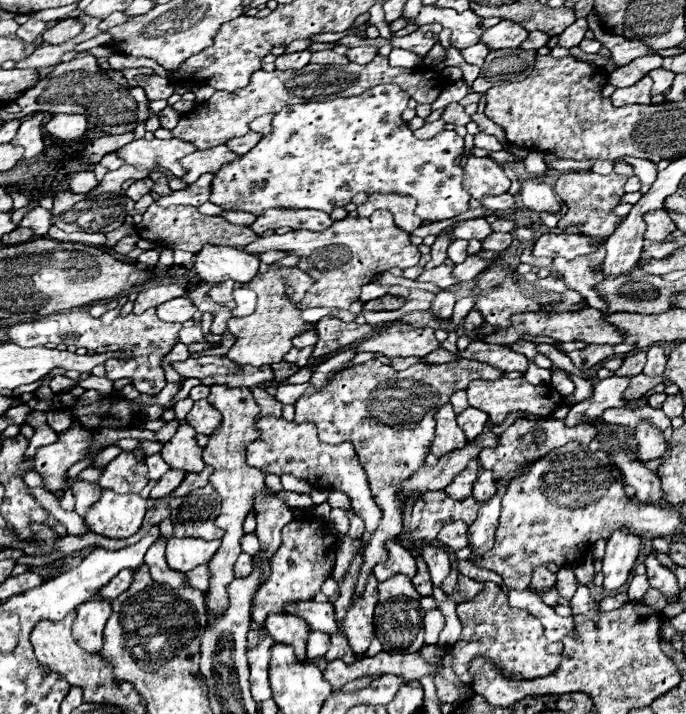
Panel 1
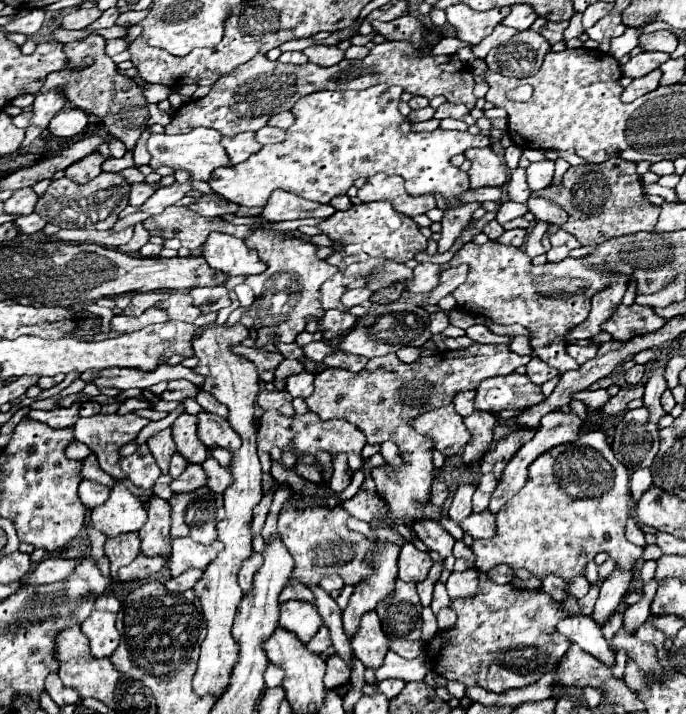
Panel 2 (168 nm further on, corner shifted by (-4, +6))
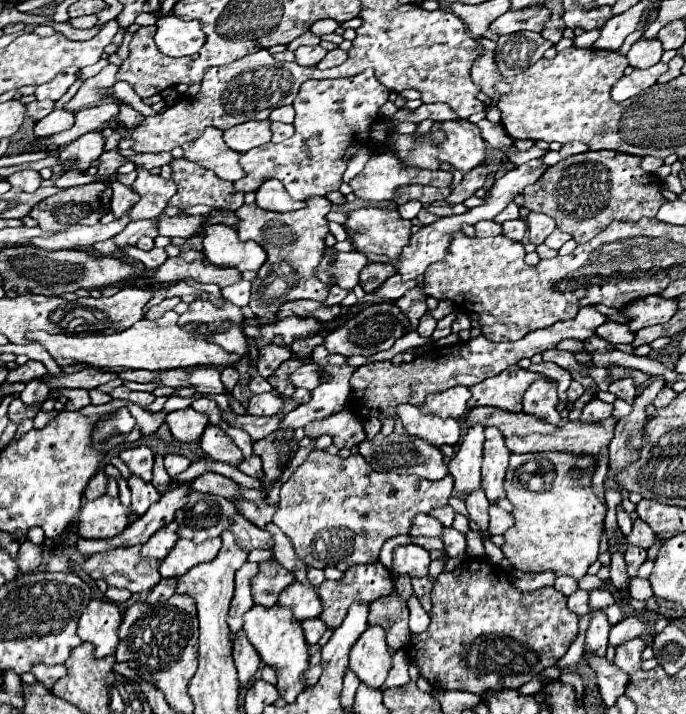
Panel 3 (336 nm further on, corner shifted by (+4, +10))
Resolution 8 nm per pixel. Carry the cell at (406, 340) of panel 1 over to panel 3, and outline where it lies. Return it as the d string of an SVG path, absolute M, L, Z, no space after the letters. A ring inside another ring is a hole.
M384 301L384 303L370 305L368 309L360 311L352 319L348 319L342 327L328 333L324 345L326 345L328 353L340 353L340 355L346 355L346 357L352 357L352 355L370 357L370 355L376 355L376 353L392 347L394 341L398 337L402 337L406 329L408 329L406 315L396 307L394 301Z

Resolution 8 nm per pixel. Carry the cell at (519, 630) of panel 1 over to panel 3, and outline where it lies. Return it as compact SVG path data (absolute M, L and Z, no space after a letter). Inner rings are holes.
M466 559L452 571L440 573L432 589L432 621L424 633L410 633L406 645L410 663L418 667L420 677L434 689L462 689L476 695L482 695L488 689L518 689L546 667L556 665L576 639L578 615L566 607L566 597L562 593L554 587L522 593L512 587L506 577L496 577L494 571L504 569L486 559Z

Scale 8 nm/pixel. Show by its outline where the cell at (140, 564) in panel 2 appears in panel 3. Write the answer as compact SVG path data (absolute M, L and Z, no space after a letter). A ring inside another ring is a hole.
M172 521L170 525L166 525L164 529L158 529L142 547L142 555L144 557L154 557L154 559L164 559L172 547L178 541L178 523Z

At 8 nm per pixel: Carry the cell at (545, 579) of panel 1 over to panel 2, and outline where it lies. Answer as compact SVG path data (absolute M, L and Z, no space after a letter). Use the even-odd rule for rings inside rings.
M550 573L548 577L542 579L542 591L552 595L556 601L564 601L568 597L568 593L564 593L564 579L556 577L554 573Z

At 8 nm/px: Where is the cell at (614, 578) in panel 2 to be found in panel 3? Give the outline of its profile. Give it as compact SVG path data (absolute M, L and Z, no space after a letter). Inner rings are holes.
M600 609L592 611L592 621L586 633L586 649L590 649L590 653L596 653L600 657L606 655L608 649L608 619L604 617L604 613Z

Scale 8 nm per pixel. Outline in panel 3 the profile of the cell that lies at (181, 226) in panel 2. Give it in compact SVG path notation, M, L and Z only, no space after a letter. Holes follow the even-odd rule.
M146 219L146 221L132 221L124 227L124 231L120 231L118 235L112 237L112 241L116 243L116 247L120 251L124 251L126 247L132 247L138 243L140 237L148 235L148 237L156 237L156 219Z

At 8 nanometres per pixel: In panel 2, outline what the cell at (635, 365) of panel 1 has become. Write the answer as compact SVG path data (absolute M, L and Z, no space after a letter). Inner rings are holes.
M634 365L628 371L624 371L624 381L628 385L638 385L644 379L644 365Z

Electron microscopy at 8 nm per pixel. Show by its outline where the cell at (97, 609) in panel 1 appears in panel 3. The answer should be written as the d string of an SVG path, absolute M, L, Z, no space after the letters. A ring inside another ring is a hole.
M92 599L78 621L78 635L82 641L96 645L94 651L96 657L114 655L116 645L120 641L116 637L116 629L120 627L120 621L122 621L122 613L114 603Z

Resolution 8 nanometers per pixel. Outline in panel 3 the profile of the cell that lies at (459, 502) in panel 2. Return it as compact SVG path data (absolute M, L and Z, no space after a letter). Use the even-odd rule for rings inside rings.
M448 505L444 509L434 509L430 515L436 517L444 527L450 527L452 525L452 519L454 519L454 509Z

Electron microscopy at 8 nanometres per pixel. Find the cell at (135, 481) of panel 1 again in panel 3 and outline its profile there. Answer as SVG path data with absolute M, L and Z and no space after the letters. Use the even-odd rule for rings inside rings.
M130 447L120 451L120 459L130 467L130 471L144 481L152 479L154 453L148 447Z

